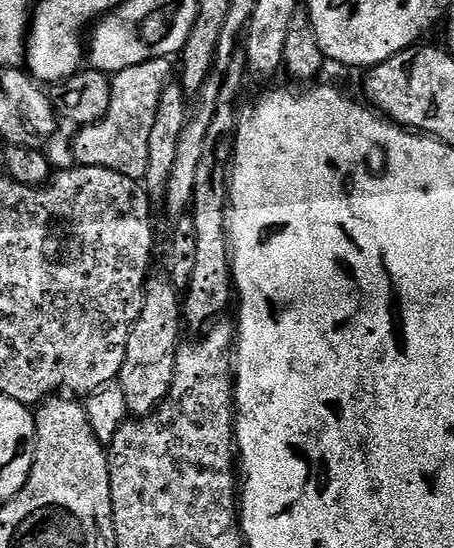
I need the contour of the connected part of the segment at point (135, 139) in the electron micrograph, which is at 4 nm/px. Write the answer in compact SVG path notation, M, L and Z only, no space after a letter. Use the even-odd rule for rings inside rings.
M154 58L145 64L133 64L111 78L113 96L109 100L109 112L97 124L82 127L74 135L75 160L81 166L109 168L136 180L147 177L149 168L149 135L153 120L157 120L157 104L161 104L161 92L172 81L171 58Z

